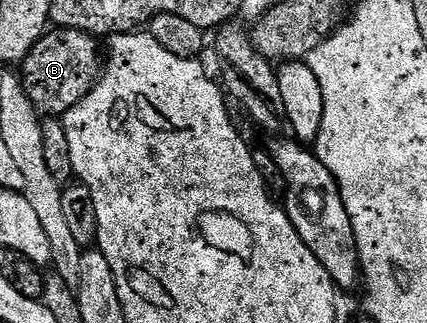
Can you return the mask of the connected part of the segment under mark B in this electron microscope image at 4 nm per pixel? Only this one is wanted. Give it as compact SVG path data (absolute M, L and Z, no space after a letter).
M50 29L41 35L41 39L27 52L25 61L20 63L19 74L25 84L25 92L33 109L41 116L64 116L79 100L86 98L103 69L103 50L97 47L98 39L92 34L84 34L78 30Z

